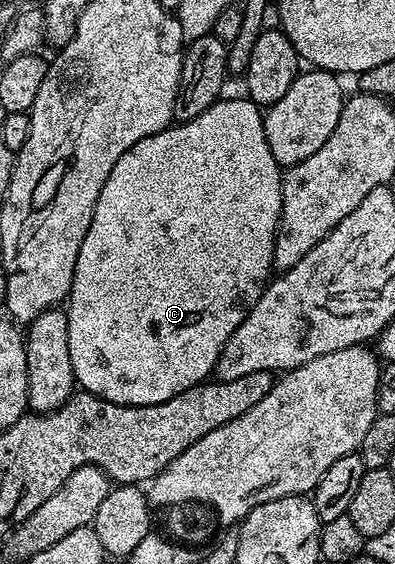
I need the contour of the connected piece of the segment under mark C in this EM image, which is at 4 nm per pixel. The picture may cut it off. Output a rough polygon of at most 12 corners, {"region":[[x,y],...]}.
{"region":[[217,100],[114,164],[66,299],[89,394],[215,371],[282,168]]}

